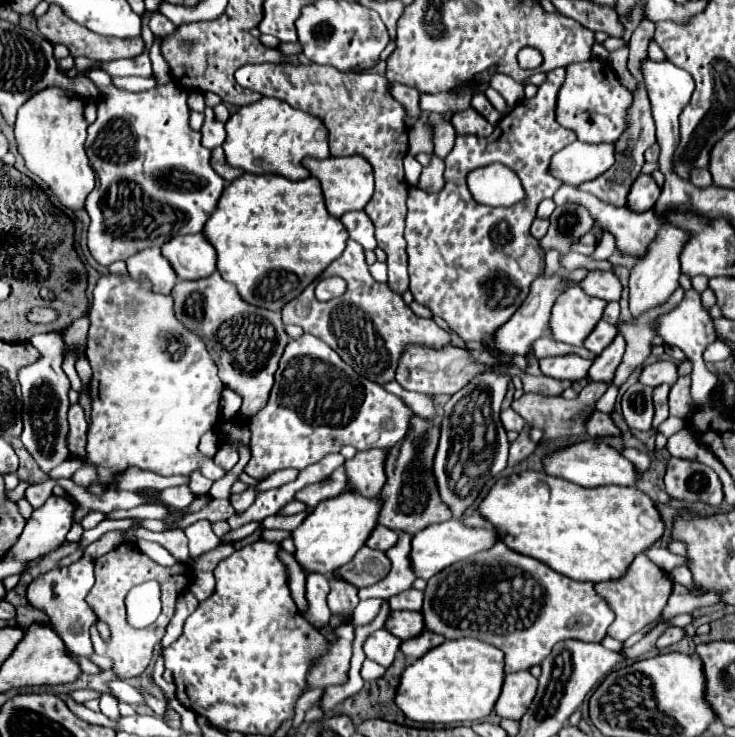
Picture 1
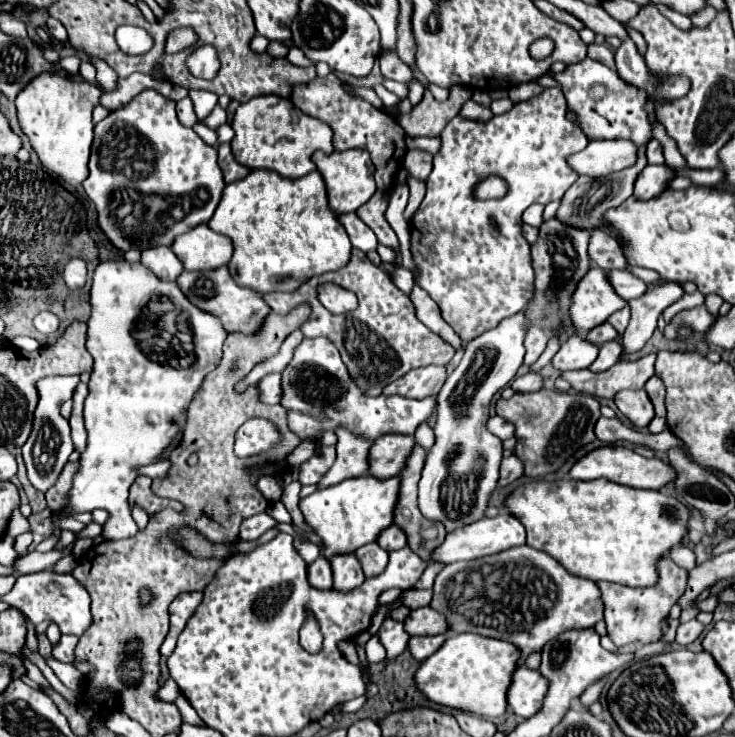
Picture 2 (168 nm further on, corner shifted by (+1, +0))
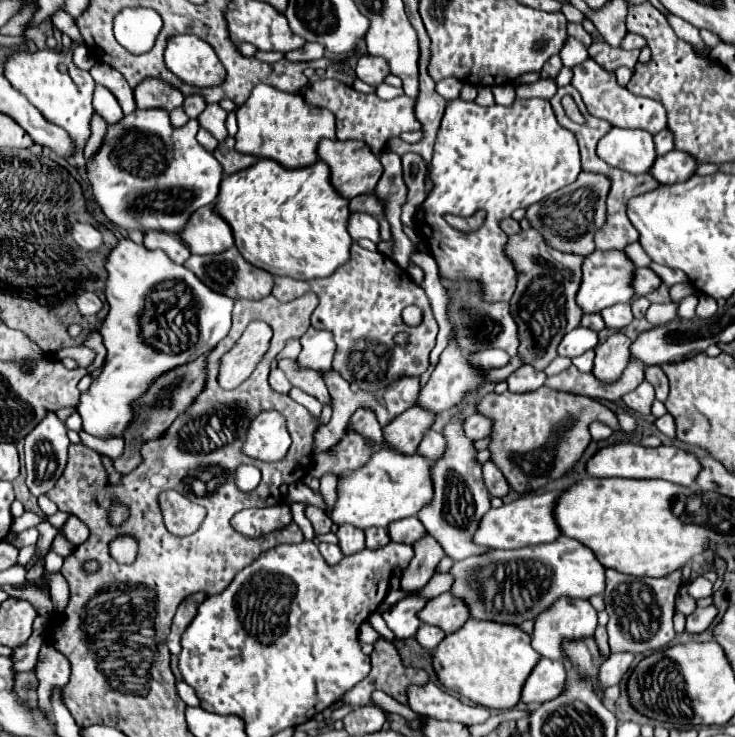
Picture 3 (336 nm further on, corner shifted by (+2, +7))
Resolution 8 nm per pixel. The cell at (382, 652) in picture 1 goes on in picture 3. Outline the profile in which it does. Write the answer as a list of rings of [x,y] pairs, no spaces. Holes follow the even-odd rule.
[[[415,594],[405,596],[403,600],[399,600],[397,604],[393,604],[385,614],[383,620],[387,622],[387,626],[395,632],[397,638],[409,638],[415,636],[417,628],[421,626],[421,620],[417,618],[419,610],[427,604],[427,598]]]

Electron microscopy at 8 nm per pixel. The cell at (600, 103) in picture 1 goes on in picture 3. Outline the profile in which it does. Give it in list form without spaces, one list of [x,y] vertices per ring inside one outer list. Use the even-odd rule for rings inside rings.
[[[591,58],[585,60],[583,64],[575,66],[573,68],[573,74],[575,76],[573,76],[571,84],[579,90],[579,94],[581,94],[583,102],[585,102],[587,110],[593,116],[605,118],[607,122],[611,122],[613,126],[619,126],[619,128],[643,128],[643,130],[649,130],[651,134],[657,134],[657,132],[661,132],[667,126],[667,114],[665,114],[665,108],[661,104],[657,104],[651,98],[635,96],[627,88],[617,86],[615,74],[603,70]]]

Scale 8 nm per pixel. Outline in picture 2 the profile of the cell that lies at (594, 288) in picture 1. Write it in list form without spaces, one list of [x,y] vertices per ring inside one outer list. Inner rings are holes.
[[[608,271],[608,277],[610,277],[610,285],[614,287],[614,291],[618,291],[618,295],[624,301],[636,299],[636,297],[644,295],[644,291],[646,291],[646,283],[636,279],[628,271]]]

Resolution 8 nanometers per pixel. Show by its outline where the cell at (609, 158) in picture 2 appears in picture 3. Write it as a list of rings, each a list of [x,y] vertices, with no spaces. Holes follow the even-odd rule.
[[[613,128],[599,140],[597,156],[629,174],[647,174],[657,158],[653,136],[647,130]]]

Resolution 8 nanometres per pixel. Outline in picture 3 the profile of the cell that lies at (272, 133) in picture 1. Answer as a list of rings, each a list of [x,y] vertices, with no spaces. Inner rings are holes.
[[[267,84],[253,88],[249,100],[237,108],[239,132],[237,150],[251,156],[271,158],[285,168],[303,168],[317,162],[317,144],[321,138],[335,138],[333,112],[309,106],[303,96],[275,90]]]

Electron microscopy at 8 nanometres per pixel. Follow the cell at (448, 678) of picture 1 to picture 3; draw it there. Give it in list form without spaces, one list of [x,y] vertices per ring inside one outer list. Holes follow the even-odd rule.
[[[467,620],[457,632],[447,638],[433,652],[433,668],[439,682],[459,696],[481,704],[489,710],[511,710],[521,700],[521,688],[541,660],[531,648],[531,636],[513,624],[499,624],[489,620]]]

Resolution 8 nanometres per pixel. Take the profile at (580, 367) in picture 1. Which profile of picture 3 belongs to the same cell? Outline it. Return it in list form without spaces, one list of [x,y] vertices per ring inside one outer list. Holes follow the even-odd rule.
[[[575,328],[569,334],[565,334],[563,342],[559,344],[559,356],[567,356],[567,358],[575,358],[585,354],[587,350],[593,350],[599,344],[597,332],[589,330],[589,328]]]

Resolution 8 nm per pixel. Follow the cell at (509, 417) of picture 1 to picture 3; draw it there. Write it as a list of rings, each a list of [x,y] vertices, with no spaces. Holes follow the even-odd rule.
[[[473,414],[473,416],[465,418],[463,430],[465,430],[467,438],[473,438],[473,440],[487,438],[489,432],[491,432],[491,420],[485,418],[485,416],[481,416],[481,414]]]

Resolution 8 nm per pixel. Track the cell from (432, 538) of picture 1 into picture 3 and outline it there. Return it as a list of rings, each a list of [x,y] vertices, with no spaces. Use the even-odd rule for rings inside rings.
[[[543,492],[543,494],[525,494],[509,504],[503,504],[497,510],[489,510],[481,524],[479,530],[475,532],[475,542],[481,546],[489,546],[489,548],[525,548],[525,546],[533,546],[533,544],[543,544],[543,542],[553,542],[561,536],[561,530],[557,528],[555,522],[555,504],[557,504],[559,492]]]

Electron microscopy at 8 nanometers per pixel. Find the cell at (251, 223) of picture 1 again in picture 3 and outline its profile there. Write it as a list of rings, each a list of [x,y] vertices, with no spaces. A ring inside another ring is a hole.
[[[261,158],[255,166],[227,176],[221,182],[215,210],[225,218],[225,222],[229,222],[235,246],[253,266],[263,268],[273,276],[291,276],[295,280],[325,278],[349,260],[349,248],[353,244],[353,238],[347,232],[347,220],[351,214],[349,200],[337,194],[329,176],[329,166],[323,160],[317,160],[309,168],[291,170],[273,160]]]

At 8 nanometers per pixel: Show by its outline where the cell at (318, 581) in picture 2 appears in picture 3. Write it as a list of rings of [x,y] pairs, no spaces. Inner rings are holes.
[[[321,542],[321,544],[319,544],[319,550],[321,550],[323,558],[325,558],[329,564],[337,564],[337,562],[343,558],[341,548],[339,548],[337,544],[325,544],[325,542]]]

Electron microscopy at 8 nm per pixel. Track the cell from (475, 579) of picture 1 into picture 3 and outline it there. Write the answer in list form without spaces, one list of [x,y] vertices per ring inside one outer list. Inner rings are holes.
[[[567,536],[549,544],[525,546],[519,550],[491,550],[481,556],[465,558],[453,564],[451,574],[455,576],[451,592],[467,602],[473,618],[509,624],[535,620],[559,596],[591,598],[605,590],[605,568],[593,550]]]

